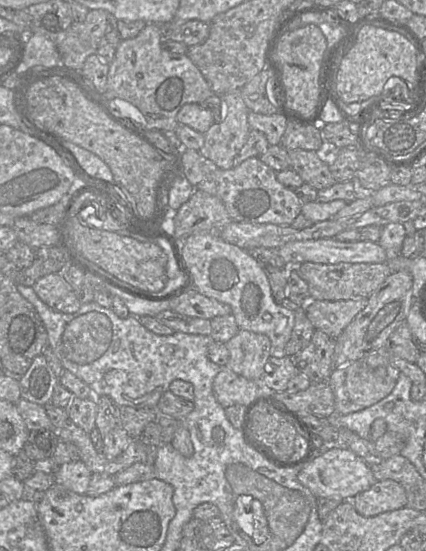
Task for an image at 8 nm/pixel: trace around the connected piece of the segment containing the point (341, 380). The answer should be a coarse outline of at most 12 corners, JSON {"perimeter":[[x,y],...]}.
{"perimeter":[[363,360],[334,368],[328,383],[336,414],[347,415],[392,392],[399,370]]}

